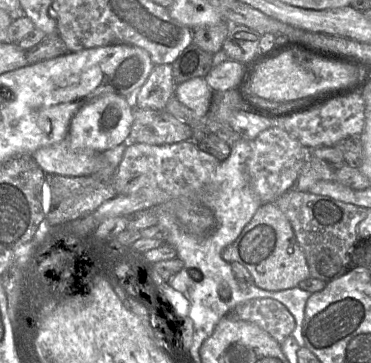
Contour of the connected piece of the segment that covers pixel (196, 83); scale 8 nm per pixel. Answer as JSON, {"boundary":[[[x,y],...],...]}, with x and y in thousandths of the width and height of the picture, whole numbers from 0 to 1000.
{"boundary":[[[520,215],[472,234],[469,264],[534,320],[561,314],[577,253],[550,215]]]}

